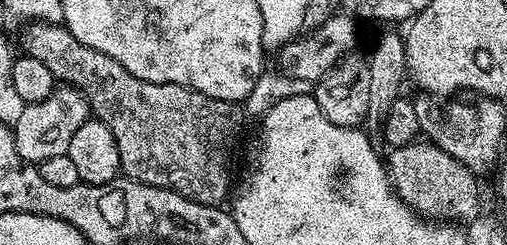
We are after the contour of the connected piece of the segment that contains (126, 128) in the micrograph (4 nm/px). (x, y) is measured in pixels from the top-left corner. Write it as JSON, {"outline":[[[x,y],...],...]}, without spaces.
{"outline":[[[32,21],[26,27],[22,52],[33,59],[41,59],[41,63],[53,71],[56,82],[83,92],[94,120],[105,123],[105,127],[113,131],[113,139],[117,139],[119,168],[126,180],[177,191],[177,195],[185,195],[185,199],[193,203],[222,206],[228,200],[233,189],[231,156],[239,141],[239,113],[232,102],[213,99],[184,85],[137,79],[137,75],[125,71],[117,59],[109,59],[109,55],[85,47],[85,43],[81,43],[81,39],[70,33],[64,24],[46,25],[44,21]]]}

